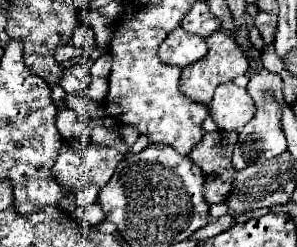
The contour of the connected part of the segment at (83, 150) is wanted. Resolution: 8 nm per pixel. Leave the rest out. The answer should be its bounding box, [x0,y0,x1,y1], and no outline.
[52,138,124,192]

